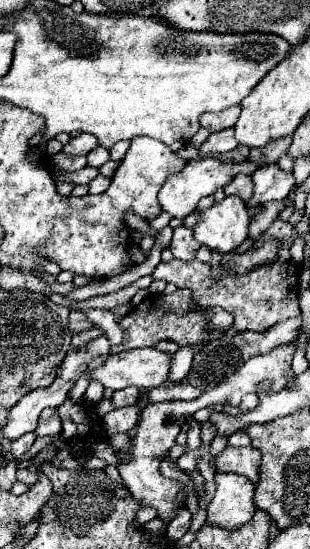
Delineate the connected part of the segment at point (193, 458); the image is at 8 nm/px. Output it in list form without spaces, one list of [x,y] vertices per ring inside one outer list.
[[[201,448],[189,450],[189,452],[185,452],[183,460],[177,460],[177,466],[179,466],[181,470],[185,470],[185,472],[195,472],[195,470],[199,470],[199,468],[197,468],[199,458],[201,458]]]

